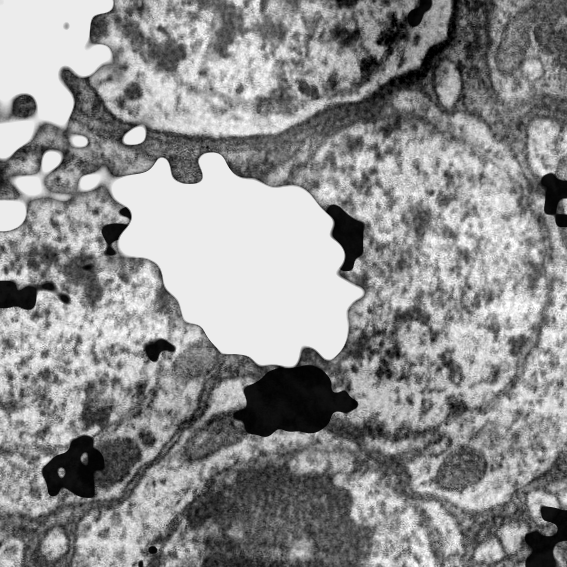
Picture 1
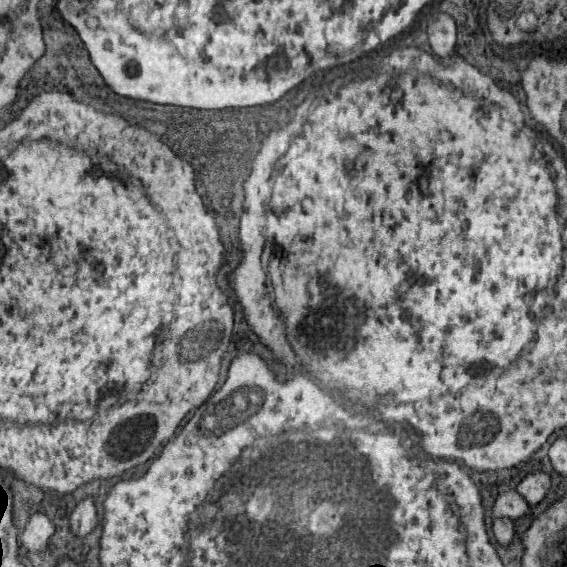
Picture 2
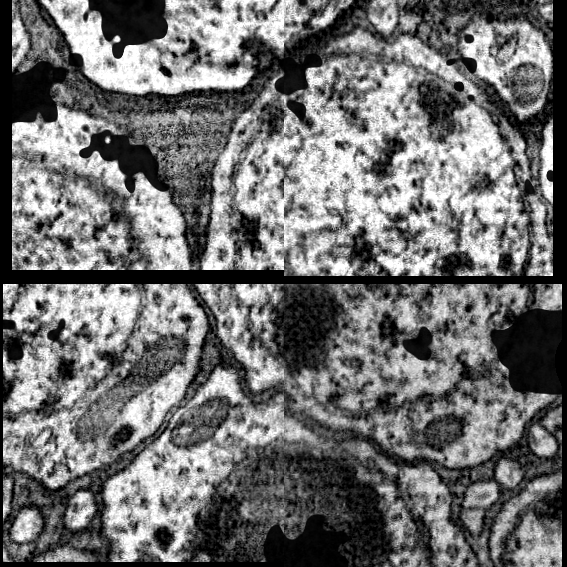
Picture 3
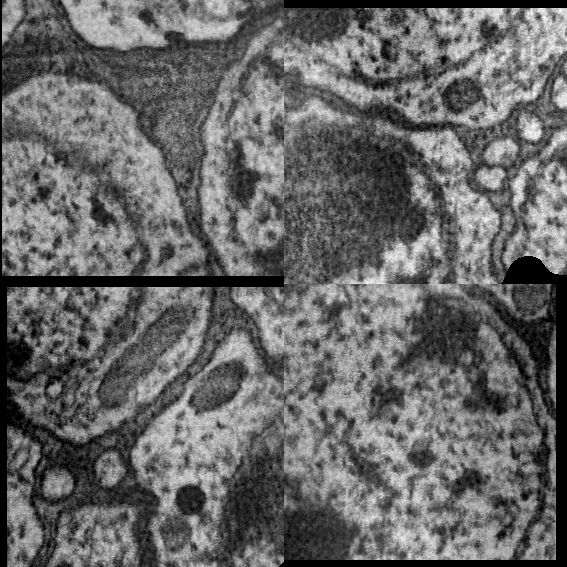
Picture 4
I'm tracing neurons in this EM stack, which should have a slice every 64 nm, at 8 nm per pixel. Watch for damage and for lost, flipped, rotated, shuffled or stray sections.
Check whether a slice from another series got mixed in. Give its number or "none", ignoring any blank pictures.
none

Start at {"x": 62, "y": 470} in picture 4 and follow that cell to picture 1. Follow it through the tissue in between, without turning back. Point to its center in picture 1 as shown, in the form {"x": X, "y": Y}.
{"x": 9, "y": 558}

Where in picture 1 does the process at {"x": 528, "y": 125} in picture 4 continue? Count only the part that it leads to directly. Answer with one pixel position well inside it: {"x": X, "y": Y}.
{"x": 514, "y": 535}

